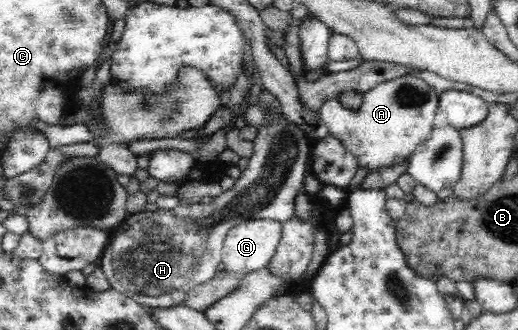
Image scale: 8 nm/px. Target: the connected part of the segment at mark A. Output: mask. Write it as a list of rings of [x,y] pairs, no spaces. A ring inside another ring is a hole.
[[[402,75],[385,80],[362,93],[358,110],[346,108],[338,99],[327,100],[319,116],[328,133],[354,155],[356,168],[374,172],[407,161],[416,147],[430,137],[439,108],[438,93],[424,80]]]

